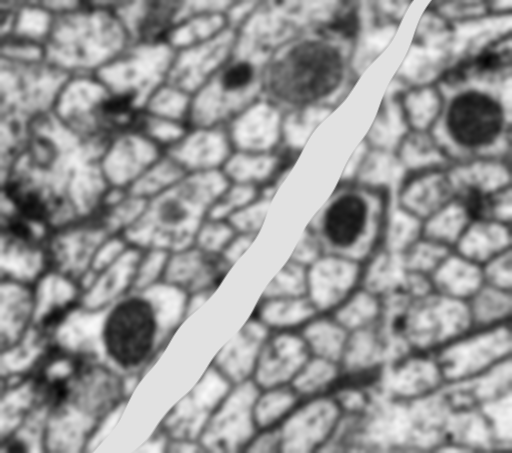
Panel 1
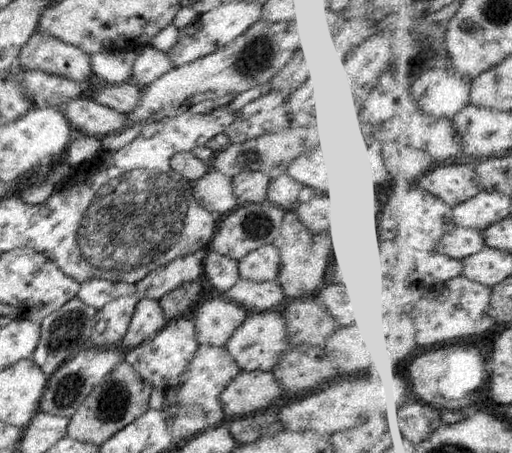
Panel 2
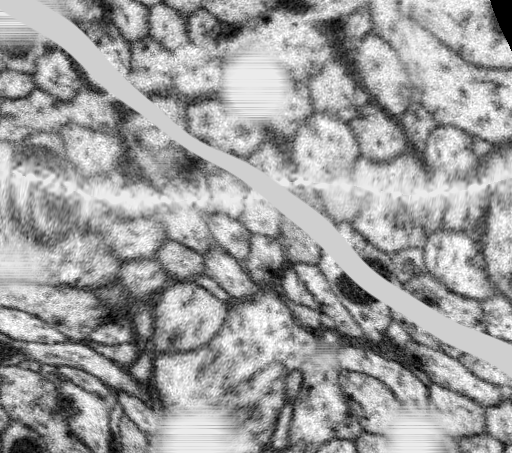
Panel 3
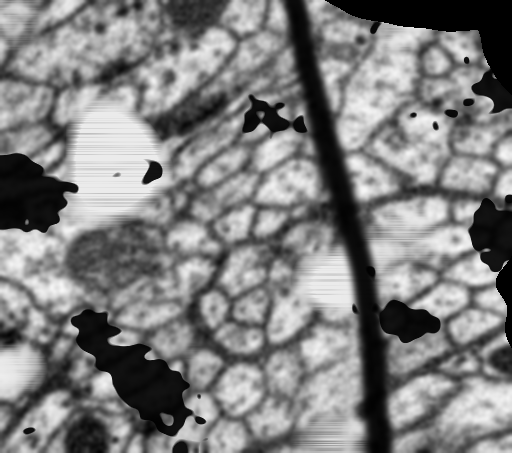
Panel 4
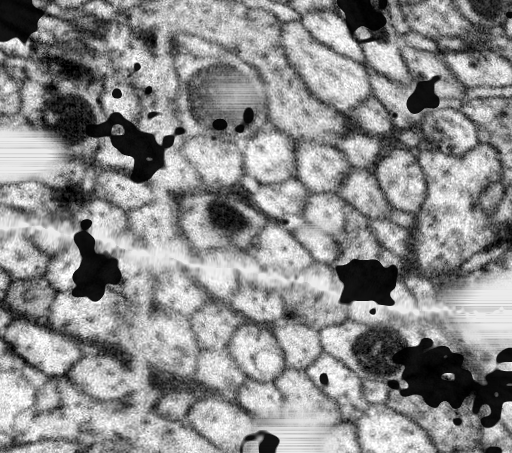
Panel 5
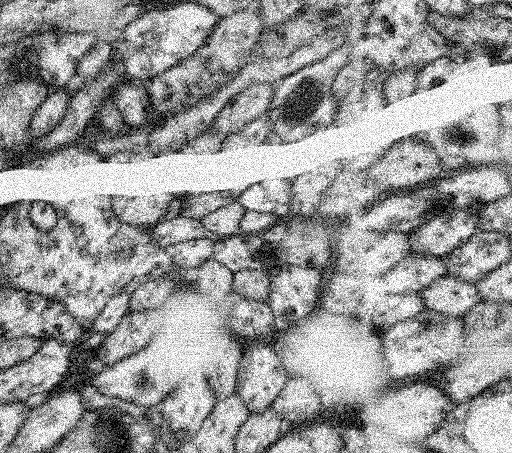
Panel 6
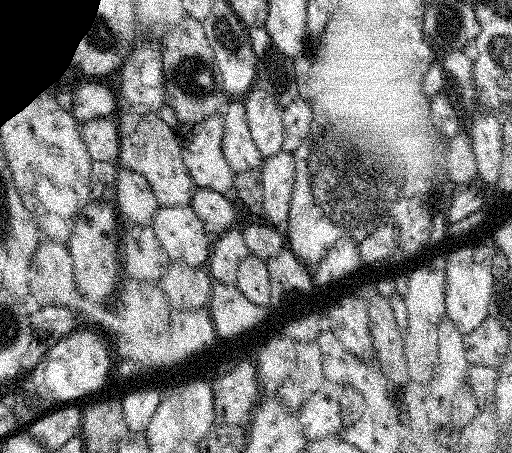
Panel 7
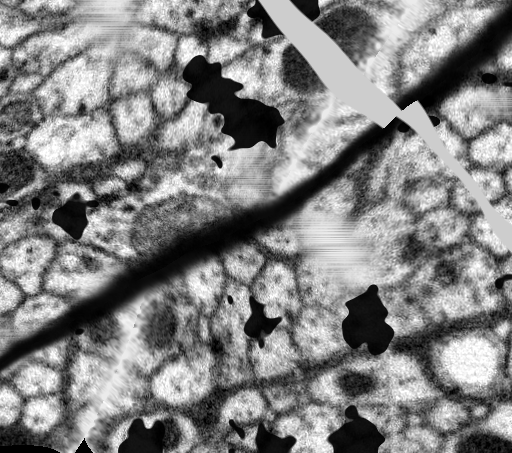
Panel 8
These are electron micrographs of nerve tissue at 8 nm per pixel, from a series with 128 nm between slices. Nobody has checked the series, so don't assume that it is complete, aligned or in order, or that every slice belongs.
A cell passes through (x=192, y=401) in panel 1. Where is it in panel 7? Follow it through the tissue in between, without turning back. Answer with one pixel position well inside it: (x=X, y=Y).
(x=200, y=146)

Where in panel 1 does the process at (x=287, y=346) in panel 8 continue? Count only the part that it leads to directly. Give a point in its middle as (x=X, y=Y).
(x=271, y=409)

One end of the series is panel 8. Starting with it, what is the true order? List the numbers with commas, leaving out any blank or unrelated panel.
8, 2, 7, 4, 6, 3, 5, 1

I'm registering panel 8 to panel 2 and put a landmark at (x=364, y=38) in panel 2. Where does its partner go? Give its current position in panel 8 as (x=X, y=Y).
(x=430, y=25)

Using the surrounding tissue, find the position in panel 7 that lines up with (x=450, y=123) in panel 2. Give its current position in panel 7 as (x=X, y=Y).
(x=294, y=423)

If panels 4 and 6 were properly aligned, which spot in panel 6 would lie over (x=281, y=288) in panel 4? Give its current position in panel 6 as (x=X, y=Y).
(x=280, y=273)

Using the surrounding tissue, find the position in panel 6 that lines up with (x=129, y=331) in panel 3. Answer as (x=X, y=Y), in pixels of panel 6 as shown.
(x=136, y=131)

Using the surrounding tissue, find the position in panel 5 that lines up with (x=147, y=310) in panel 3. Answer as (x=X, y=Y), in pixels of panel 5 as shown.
(x=374, y=145)

